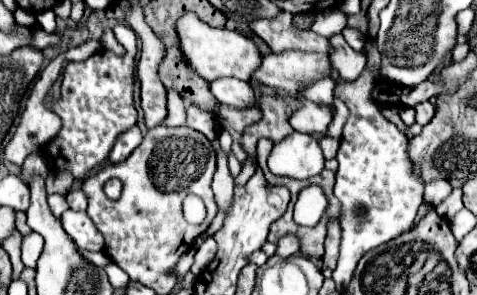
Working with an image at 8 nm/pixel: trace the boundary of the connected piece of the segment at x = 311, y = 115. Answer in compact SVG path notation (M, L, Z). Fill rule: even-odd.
M302 98L302 108L292 114L290 124L296 132L326 136L332 118L334 118L334 108L318 106L318 104Z

